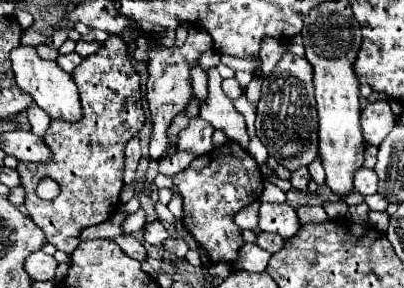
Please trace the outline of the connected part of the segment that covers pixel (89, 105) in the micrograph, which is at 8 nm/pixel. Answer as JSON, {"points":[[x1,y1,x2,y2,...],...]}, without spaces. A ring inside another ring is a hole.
{"points":[[110,34,96,54,82,60,82,64,72,72,72,78,80,92,84,120,78,124,54,120,50,124,44,136,46,144,54,152,54,160,50,164,18,164,26,190,24,206,30,218,44,230,46,240,66,254,74,252,84,228,108,220,120,206,120,192,124,186,124,148,146,122,140,76,130,66,128,44,122,36],[44,176,50,176,60,184,56,200,48,202,36,196,38,180]]}

